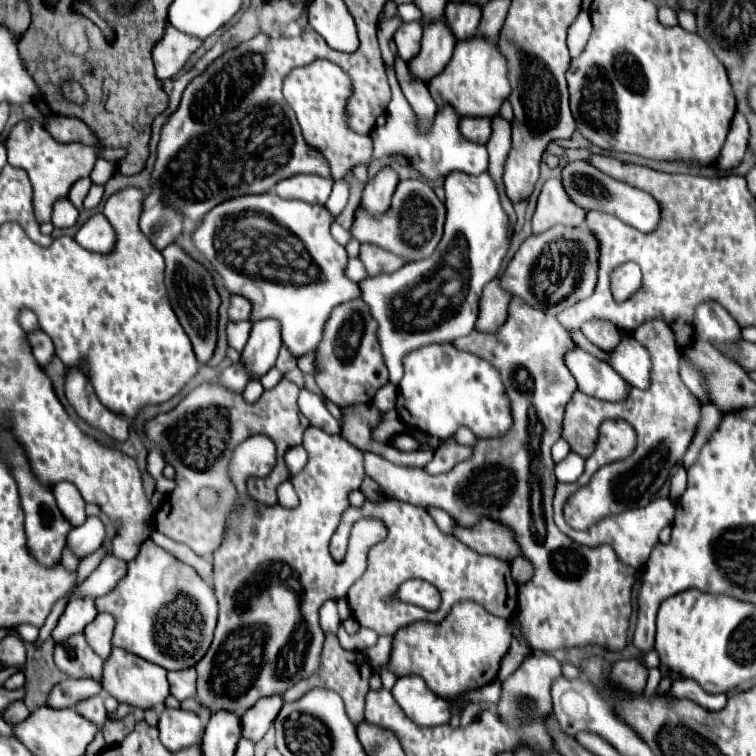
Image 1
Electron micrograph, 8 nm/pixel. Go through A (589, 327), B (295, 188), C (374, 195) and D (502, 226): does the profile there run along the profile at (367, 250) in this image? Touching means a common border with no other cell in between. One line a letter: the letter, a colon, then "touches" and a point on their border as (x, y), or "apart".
A: apart
B: apart
C: apart
D: touches (388, 273)

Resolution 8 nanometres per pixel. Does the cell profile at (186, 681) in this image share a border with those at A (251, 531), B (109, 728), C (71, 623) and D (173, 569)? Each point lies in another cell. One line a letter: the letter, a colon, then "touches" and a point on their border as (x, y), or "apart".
A: touches (195, 681)
B: apart
C: apart
D: touches (180, 669)

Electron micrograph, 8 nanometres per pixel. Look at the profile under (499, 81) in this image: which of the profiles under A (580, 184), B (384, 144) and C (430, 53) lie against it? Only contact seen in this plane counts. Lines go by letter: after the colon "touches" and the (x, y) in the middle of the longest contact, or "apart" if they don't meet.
A: apart
B: touches (452, 109)
C: touches (445, 65)

